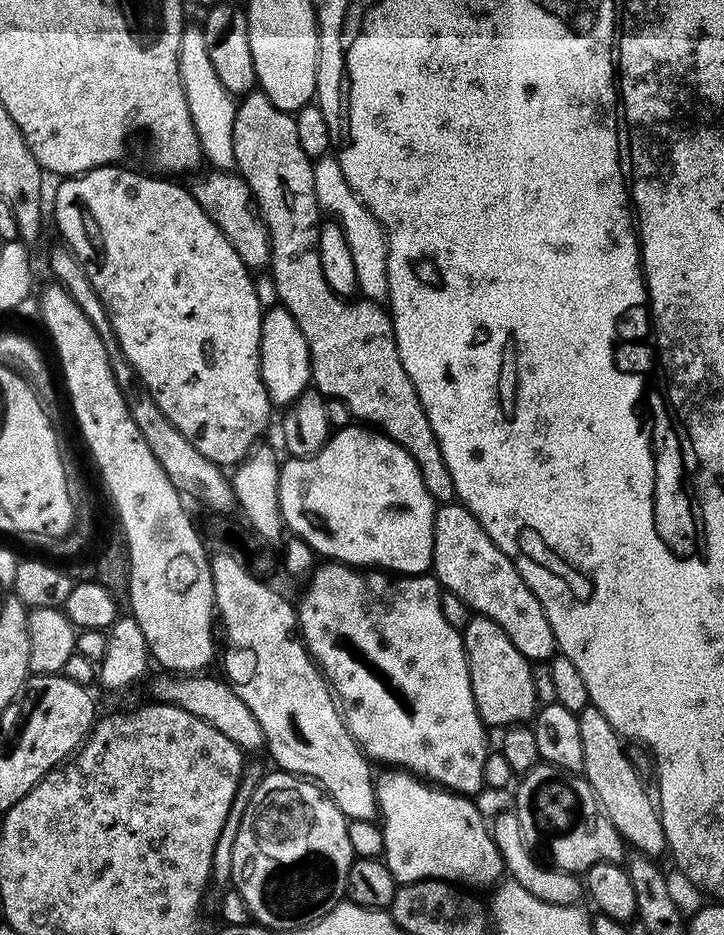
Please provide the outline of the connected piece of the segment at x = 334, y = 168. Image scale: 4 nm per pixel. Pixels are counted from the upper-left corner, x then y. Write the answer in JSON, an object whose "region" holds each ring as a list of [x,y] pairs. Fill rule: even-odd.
{"region":[[[335,155],[320,157],[313,163],[314,190],[316,200],[325,213],[328,212],[333,221],[340,225],[346,234],[346,242],[350,246],[350,254],[354,254],[354,268],[358,270],[358,289],[367,299],[373,302],[384,302],[388,298],[388,240],[384,237],[384,228],[370,214],[370,210],[354,194],[354,190],[346,182],[346,174],[342,174],[342,166]]]}

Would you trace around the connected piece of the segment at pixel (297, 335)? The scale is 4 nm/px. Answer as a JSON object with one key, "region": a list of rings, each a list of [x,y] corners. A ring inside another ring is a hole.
{"region":[[[282,306],[267,309],[260,318],[260,377],[269,400],[276,406],[290,406],[310,388],[312,359],[306,338],[296,319]]]}

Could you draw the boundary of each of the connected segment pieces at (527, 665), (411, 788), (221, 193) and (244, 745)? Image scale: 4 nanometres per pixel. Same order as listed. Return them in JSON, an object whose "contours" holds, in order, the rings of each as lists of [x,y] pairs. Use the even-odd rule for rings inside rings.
{"contours":[[[[479,614],[471,617],[469,624],[462,629],[462,635],[474,702],[485,725],[489,729],[507,730],[531,721],[538,711],[533,665],[518,650],[518,646],[510,642],[508,635],[493,620]]],[[[384,770],[381,776],[379,773],[375,777],[375,782],[378,816],[384,830],[382,859],[390,874],[394,874],[397,885],[419,880],[446,880],[449,884],[469,889],[484,888],[487,884],[495,885],[505,875],[504,859],[492,837],[489,821],[469,797],[433,786],[407,770]]],[[[207,170],[191,177],[190,191],[198,206],[206,210],[209,218],[216,223],[218,230],[226,234],[230,246],[242,258],[249,270],[267,269],[272,263],[272,239],[268,236],[268,228],[260,217],[260,208],[252,196],[250,186],[244,177],[232,170]]],[[[160,674],[156,681],[152,684],[152,692],[157,701],[161,704],[173,704],[182,710],[186,710],[190,714],[194,714],[198,718],[202,718],[210,726],[214,726],[214,730],[218,730],[218,734],[226,734],[226,738],[230,738],[230,742],[234,742],[240,747],[240,751],[245,754],[251,754],[265,747],[264,731],[262,726],[258,726],[258,718],[254,718],[254,714],[250,710],[250,706],[246,706],[246,702],[242,702],[242,698],[238,698],[238,694],[228,683],[227,679],[220,678],[215,680],[209,674]]]]}

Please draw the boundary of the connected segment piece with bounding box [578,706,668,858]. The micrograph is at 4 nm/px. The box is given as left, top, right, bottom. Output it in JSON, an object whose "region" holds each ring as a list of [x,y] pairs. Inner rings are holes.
{"region":[[[586,707],[578,714],[578,730],[582,733],[582,758],[584,771],[582,773],[589,786],[594,790],[606,818],[618,830],[625,845],[635,850],[639,855],[660,858],[665,855],[668,843],[666,830],[662,826],[662,818],[657,801],[644,789],[632,760],[628,757],[625,741],[606,722],[606,714],[594,707]]]}

